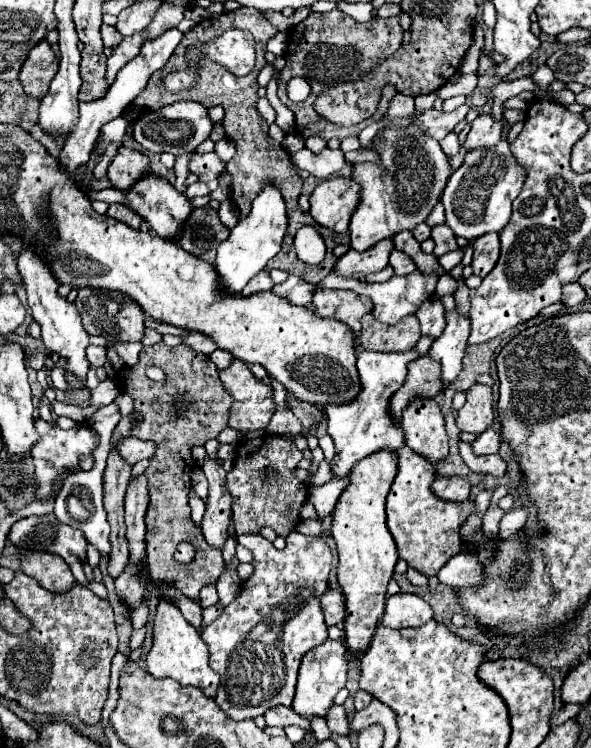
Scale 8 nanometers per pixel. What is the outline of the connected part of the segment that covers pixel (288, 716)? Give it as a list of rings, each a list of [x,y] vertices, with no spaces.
[[[276,706],[276,708],[268,710],[264,714],[264,720],[266,720],[266,726],[290,726],[290,724],[296,724],[302,730],[311,730],[310,722],[306,718],[296,716],[296,712],[292,712],[292,708],[286,708],[286,706]]]

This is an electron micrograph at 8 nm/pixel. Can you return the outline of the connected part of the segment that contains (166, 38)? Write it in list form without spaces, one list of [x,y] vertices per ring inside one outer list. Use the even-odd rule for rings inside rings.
[[[172,28],[172,30],[164,32],[160,38],[150,40],[150,42],[144,42],[140,54],[138,54],[134,60],[130,60],[130,62],[116,74],[116,80],[112,82],[112,86],[110,86],[110,90],[108,90],[108,94],[106,94],[104,98],[100,98],[100,100],[96,100],[96,102],[80,102],[80,116],[78,116],[76,130],[72,130],[70,138],[66,140],[66,144],[64,144],[64,148],[62,148],[62,154],[60,154],[60,158],[66,160],[66,166],[68,166],[70,172],[74,172],[78,166],[82,166],[82,164],[90,158],[92,144],[94,144],[96,138],[98,138],[98,130],[100,130],[106,122],[118,118],[118,116],[128,108],[130,103],[145,89],[148,80],[150,80],[150,76],[152,76],[156,70],[163,68],[168,62],[168,58],[172,56],[172,52],[176,50],[176,46],[180,44],[182,36],[184,36],[184,34],[182,34],[180,30]]]

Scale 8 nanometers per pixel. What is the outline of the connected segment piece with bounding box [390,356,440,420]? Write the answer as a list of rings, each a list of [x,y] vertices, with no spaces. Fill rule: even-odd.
[[[420,356],[418,360],[410,362],[410,376],[406,378],[404,386],[392,396],[390,412],[396,420],[402,418],[402,410],[406,404],[416,396],[434,398],[440,394],[440,364],[430,356]]]

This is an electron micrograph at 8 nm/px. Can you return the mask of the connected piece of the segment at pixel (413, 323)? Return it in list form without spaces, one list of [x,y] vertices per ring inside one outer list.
[[[366,314],[361,319],[362,330],[358,342],[366,350],[374,352],[404,352],[416,346],[420,338],[420,328],[416,316],[406,316],[400,324],[388,326],[380,324],[372,314]]]

